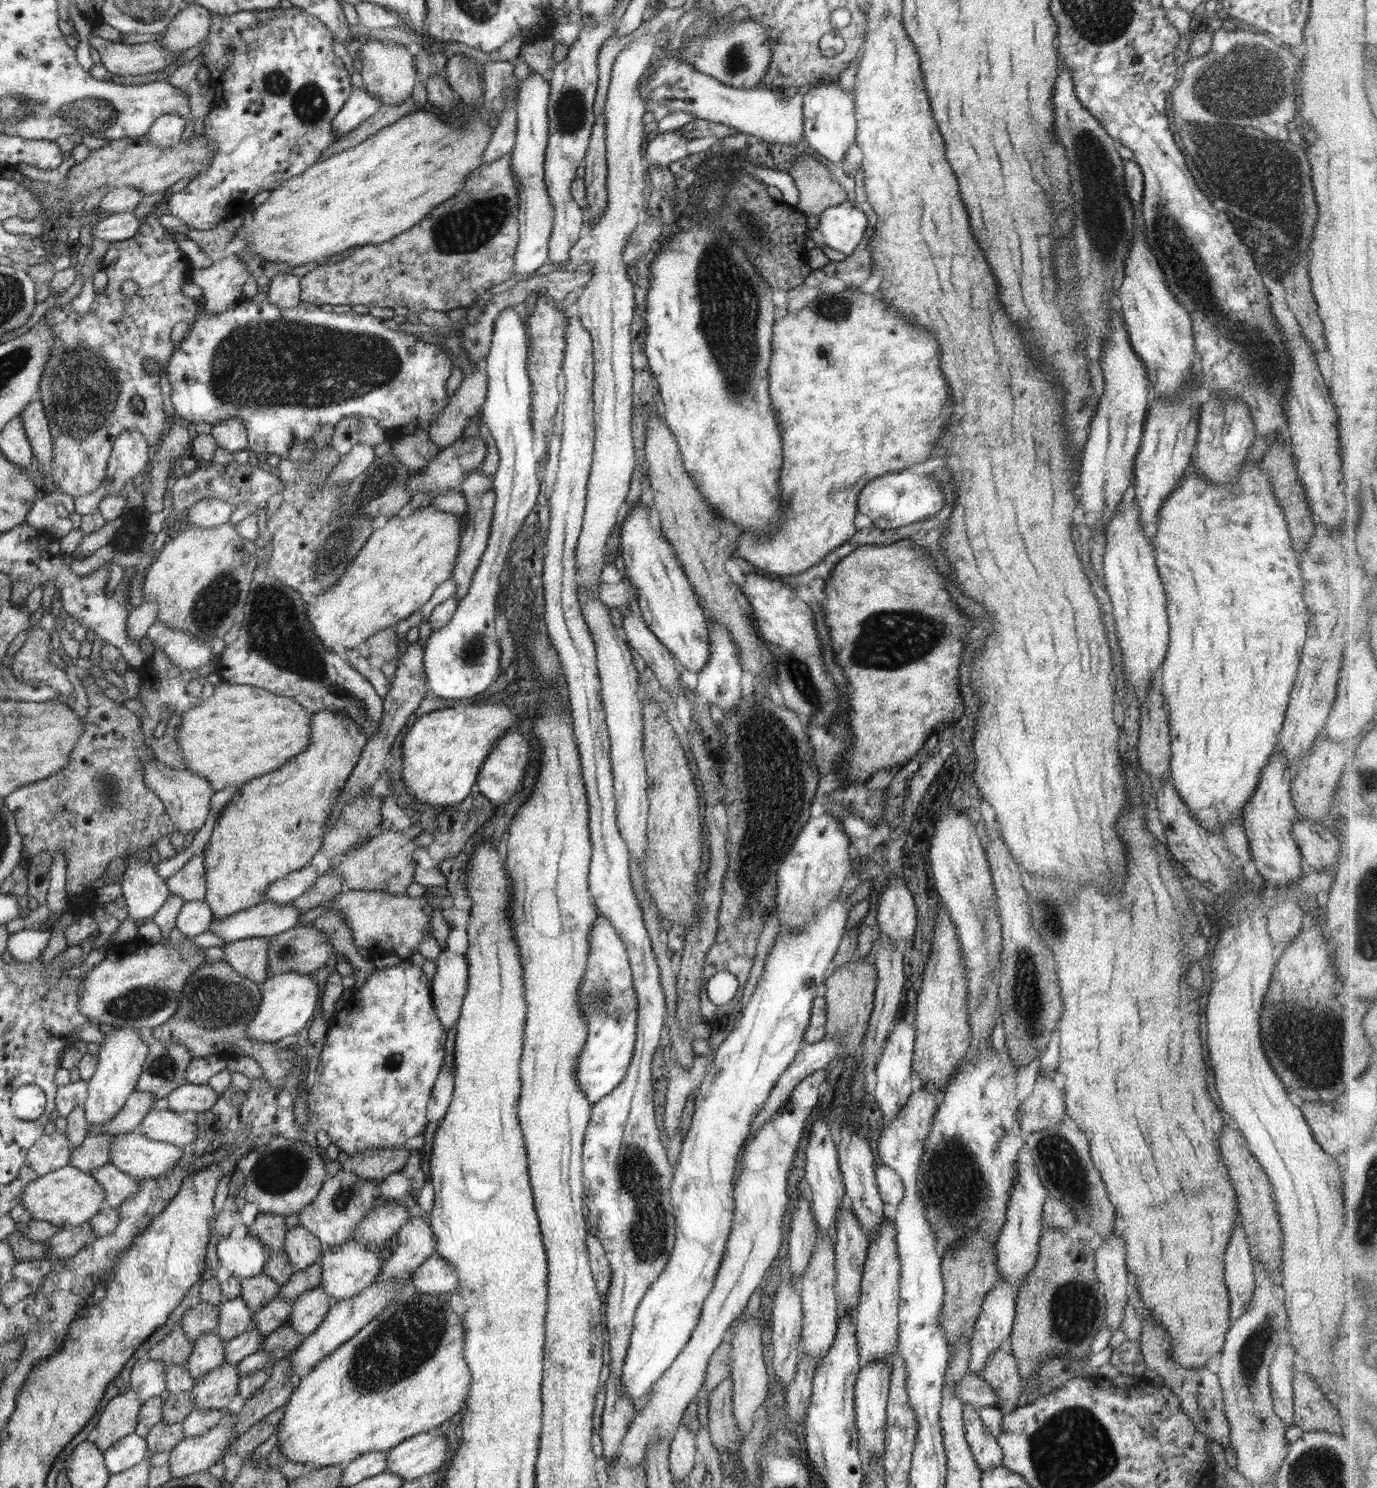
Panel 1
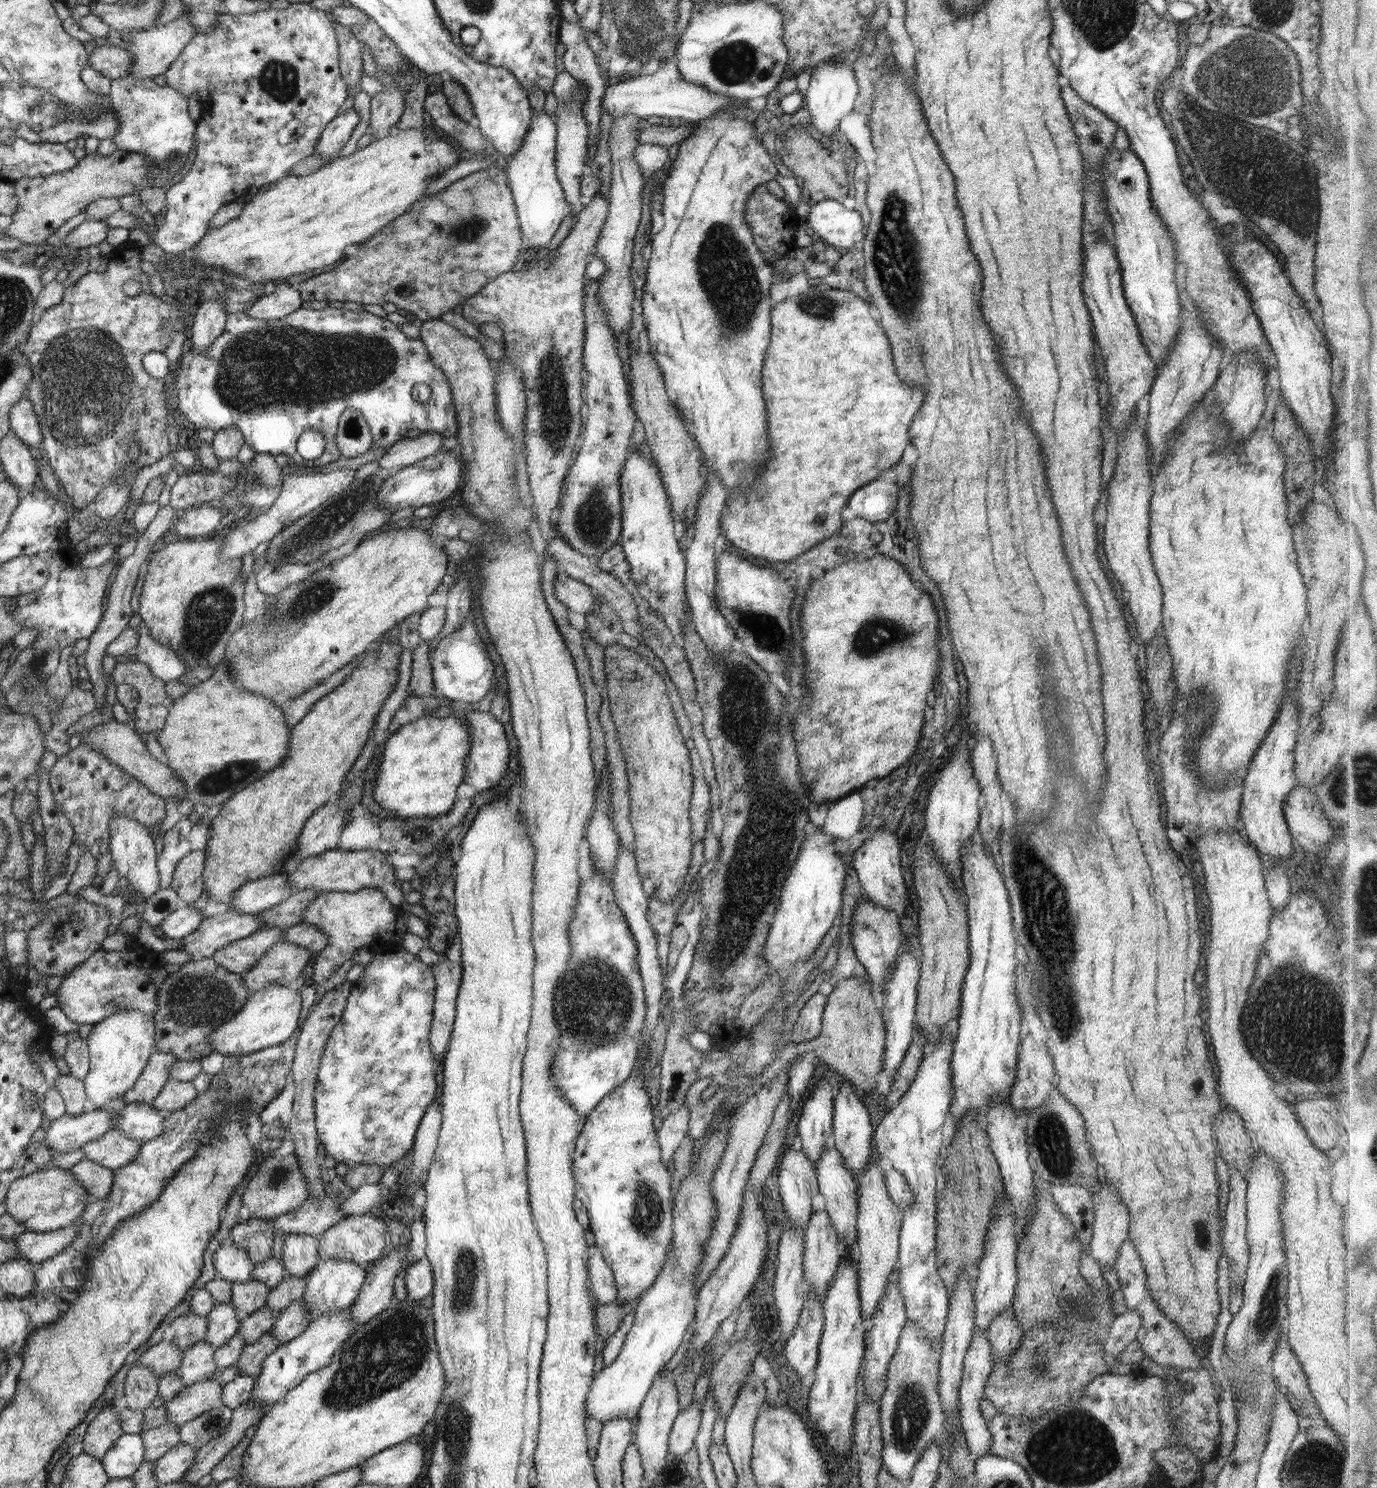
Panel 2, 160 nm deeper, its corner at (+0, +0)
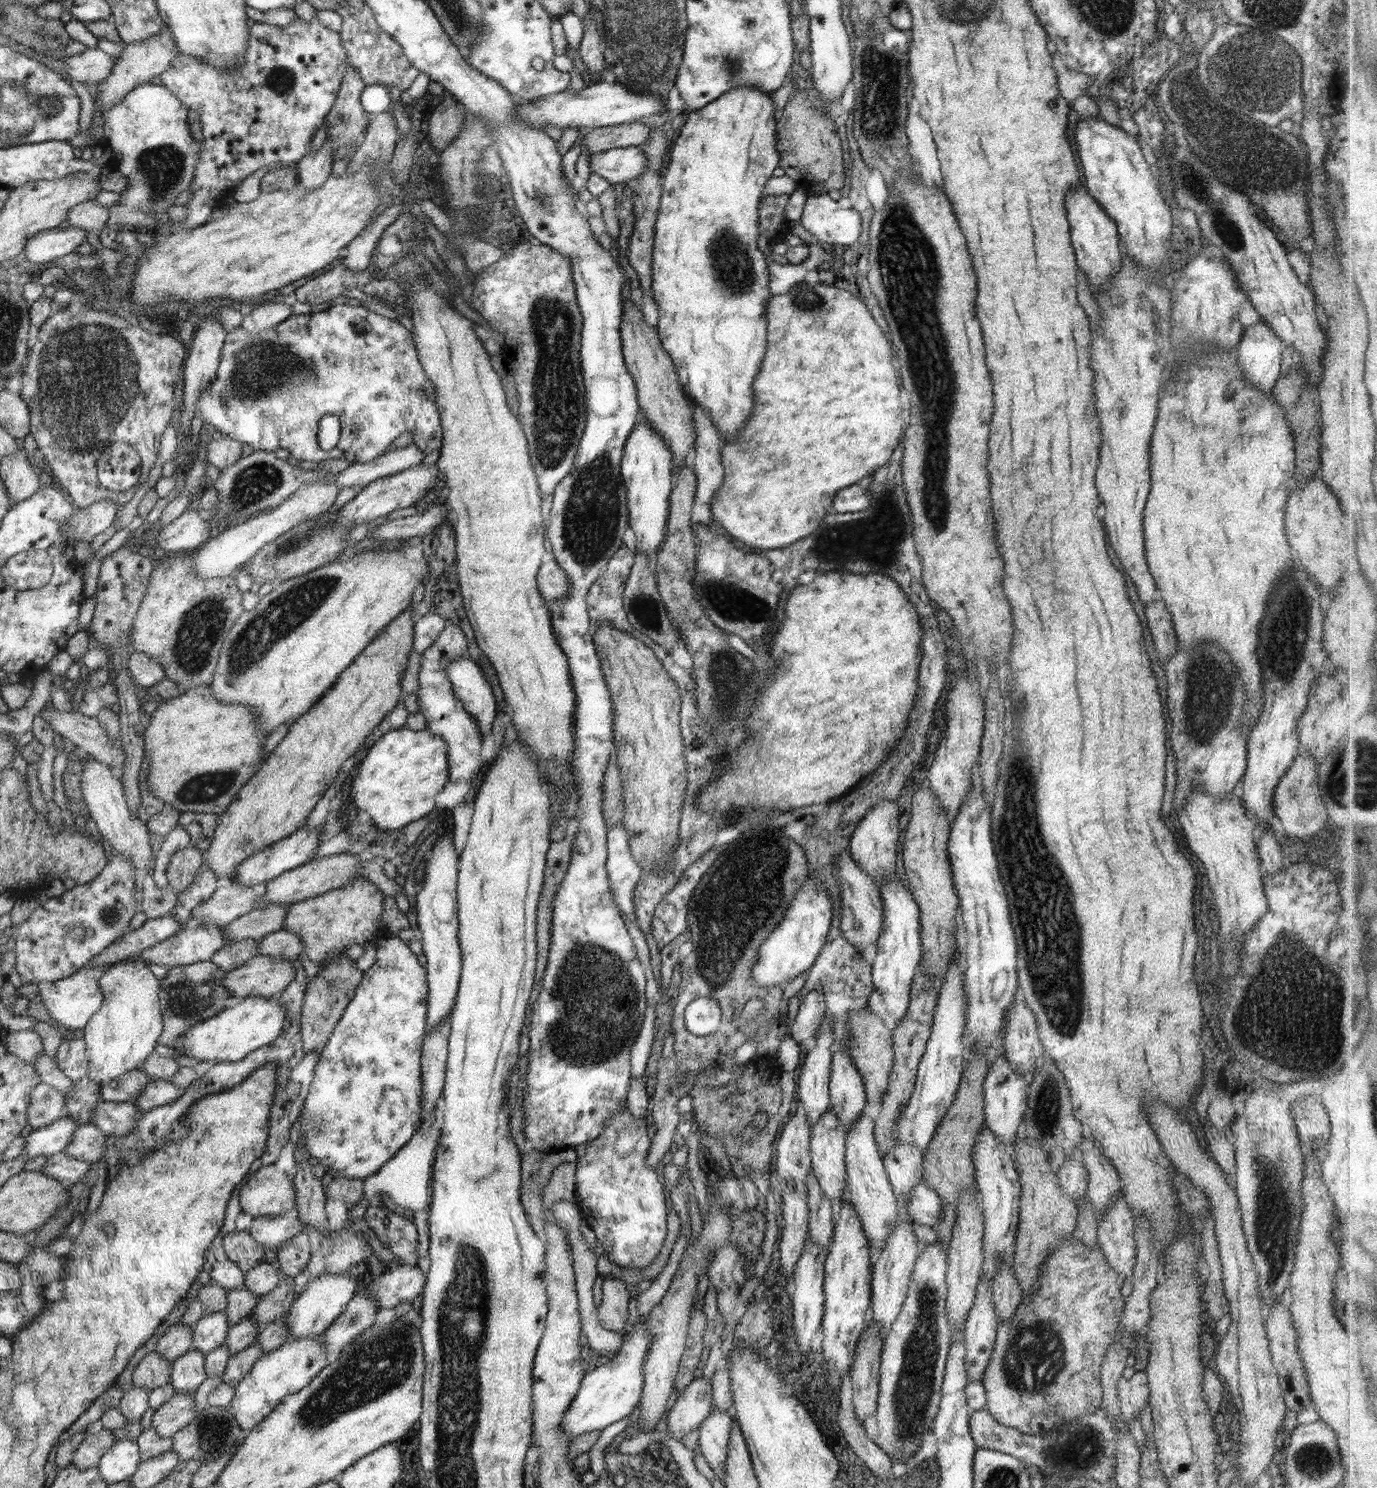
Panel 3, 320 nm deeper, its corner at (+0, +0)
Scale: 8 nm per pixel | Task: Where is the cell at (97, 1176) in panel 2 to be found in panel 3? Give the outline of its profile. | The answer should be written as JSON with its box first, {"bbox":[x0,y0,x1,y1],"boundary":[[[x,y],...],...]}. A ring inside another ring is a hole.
{"bbox":[41,1152,91,1185],"boundary":[[[62,1152],[49,1156],[41,1171],[58,1182],[73,1185],[80,1181],[84,1182],[90,1169],[91,1163],[78,1160],[77,1158],[70,1158]]]}

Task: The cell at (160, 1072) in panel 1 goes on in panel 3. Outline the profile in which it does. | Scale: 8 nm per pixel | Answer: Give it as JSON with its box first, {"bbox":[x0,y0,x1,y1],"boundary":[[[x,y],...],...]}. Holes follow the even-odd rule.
{"bbox":[100,1069,152,1102],"boundary":[[[134,1069],[100,1086],[102,1101],[132,1102],[142,1094],[144,1086],[152,1081],[143,1070]]]}

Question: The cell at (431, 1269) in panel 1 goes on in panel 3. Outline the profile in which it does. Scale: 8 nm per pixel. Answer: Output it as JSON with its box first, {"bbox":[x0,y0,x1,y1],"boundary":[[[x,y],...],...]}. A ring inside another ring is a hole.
{"bbox":[367,1266,425,1309],"boundary":[[[394,1266],[378,1276],[367,1286],[371,1296],[377,1296],[377,1306],[381,1309],[392,1308],[400,1302],[410,1302],[423,1294],[425,1274],[417,1266]]]}

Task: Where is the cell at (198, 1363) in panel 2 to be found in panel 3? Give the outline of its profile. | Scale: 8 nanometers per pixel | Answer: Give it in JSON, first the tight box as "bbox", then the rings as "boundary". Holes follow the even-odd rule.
{"bbox":[169,1349,207,1395],"boundary":[[[192,1349],[172,1362],[169,1382],[177,1394],[195,1395],[207,1379],[204,1355]]]}

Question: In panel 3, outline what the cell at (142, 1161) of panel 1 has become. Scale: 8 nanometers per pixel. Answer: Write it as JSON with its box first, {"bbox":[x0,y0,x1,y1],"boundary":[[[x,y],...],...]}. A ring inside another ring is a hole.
{"bbox":[63,1123,106,1163],"boundary":[[[91,1123],[76,1125],[63,1153],[70,1158],[77,1158],[84,1162],[93,1163],[103,1159],[106,1150],[105,1131]]]}

